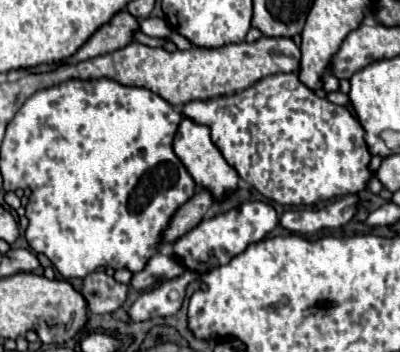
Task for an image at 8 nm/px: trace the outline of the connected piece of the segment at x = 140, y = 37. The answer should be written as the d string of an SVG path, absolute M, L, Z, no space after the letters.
M141 31L134 34L134 40L150 47L163 47L167 42L165 38L149 37L143 34Z

